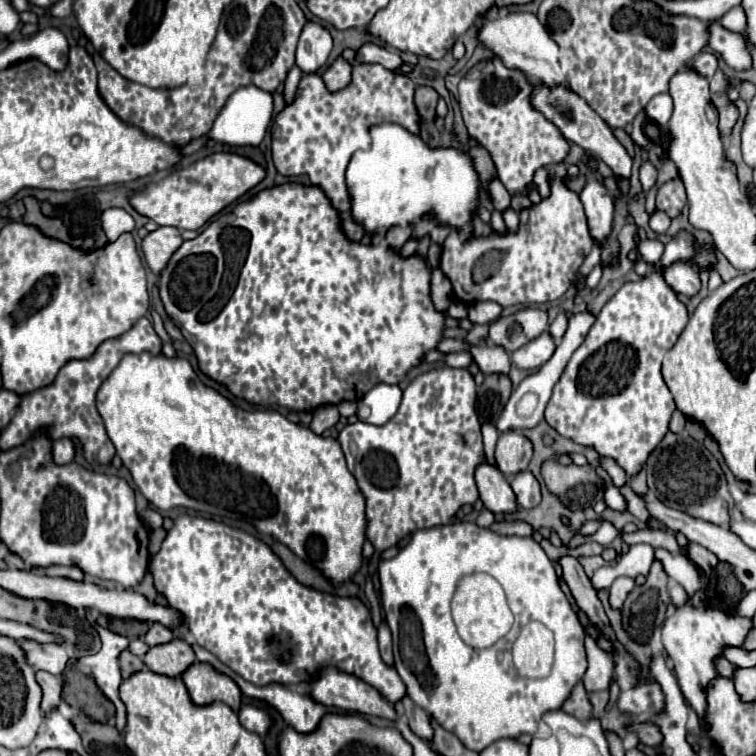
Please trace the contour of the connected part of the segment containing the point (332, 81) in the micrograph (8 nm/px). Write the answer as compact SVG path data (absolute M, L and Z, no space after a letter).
M337 58L323 74L323 82L331 92L337 92L341 88L345 88L351 82L351 66L345 58Z

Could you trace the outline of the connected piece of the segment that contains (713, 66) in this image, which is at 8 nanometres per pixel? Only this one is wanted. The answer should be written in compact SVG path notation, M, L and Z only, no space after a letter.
M701 52L701 54L697 54L697 56L693 58L691 66L693 66L697 72L701 72L705 78L713 78L715 70L719 68L719 60L717 60L717 56L711 54L711 52Z

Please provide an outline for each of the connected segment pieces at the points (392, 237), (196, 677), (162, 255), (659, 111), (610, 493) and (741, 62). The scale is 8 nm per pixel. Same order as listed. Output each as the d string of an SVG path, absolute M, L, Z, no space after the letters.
M397 224L397 226L391 226L389 230L387 230L387 234L385 234L385 240L389 242L389 246L393 246L395 250L399 250L409 238L411 238L411 234L413 234L413 230L411 228L405 228L407 224Z
M193 662L183 674L181 680L185 682L191 700L199 706L211 702L225 702L235 712L241 706L241 690L239 686L225 674L217 672L211 664Z
M159 226L157 230L149 232L141 244L149 268L155 274L159 274L165 268L165 262L171 258L173 250L181 246L181 242L183 242L181 232L173 226Z
M657 94L647 106L647 118L661 128L669 124L671 114L673 114L673 102L669 94Z
M603 484L603 500L613 510L625 510L625 498L619 494L619 490L613 484Z
M717 20L709 24L709 46L733 70L751 68L751 58L749 58L749 52L745 50L745 40L739 34L725 30Z

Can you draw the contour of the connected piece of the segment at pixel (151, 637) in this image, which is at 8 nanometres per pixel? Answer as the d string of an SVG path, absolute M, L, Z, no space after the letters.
M159 622L151 624L149 632L145 634L145 642L147 642L149 646L165 644L165 642L171 642L171 640L173 640L173 632L171 632L169 628L165 628L163 624L159 624Z

